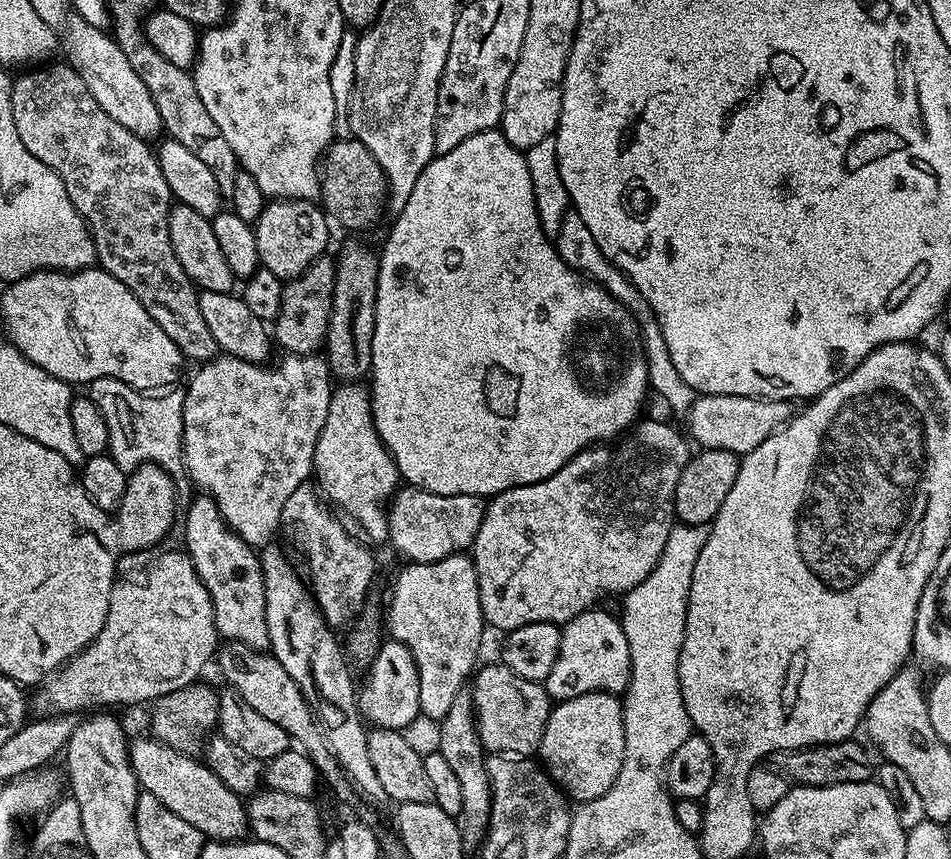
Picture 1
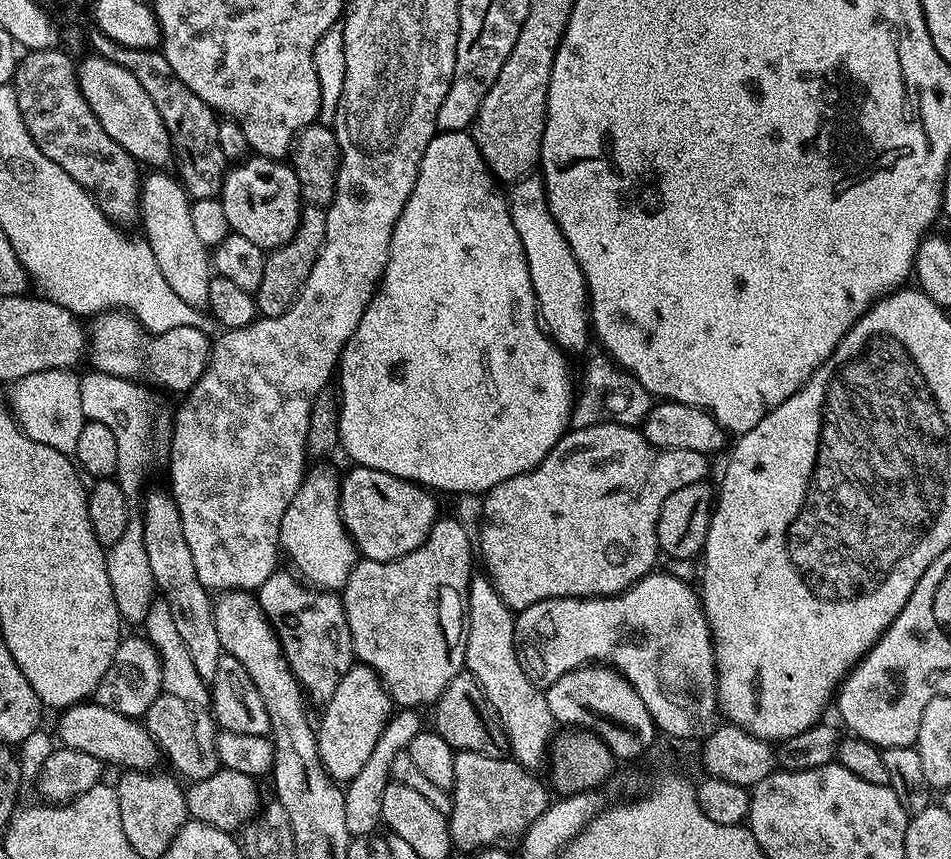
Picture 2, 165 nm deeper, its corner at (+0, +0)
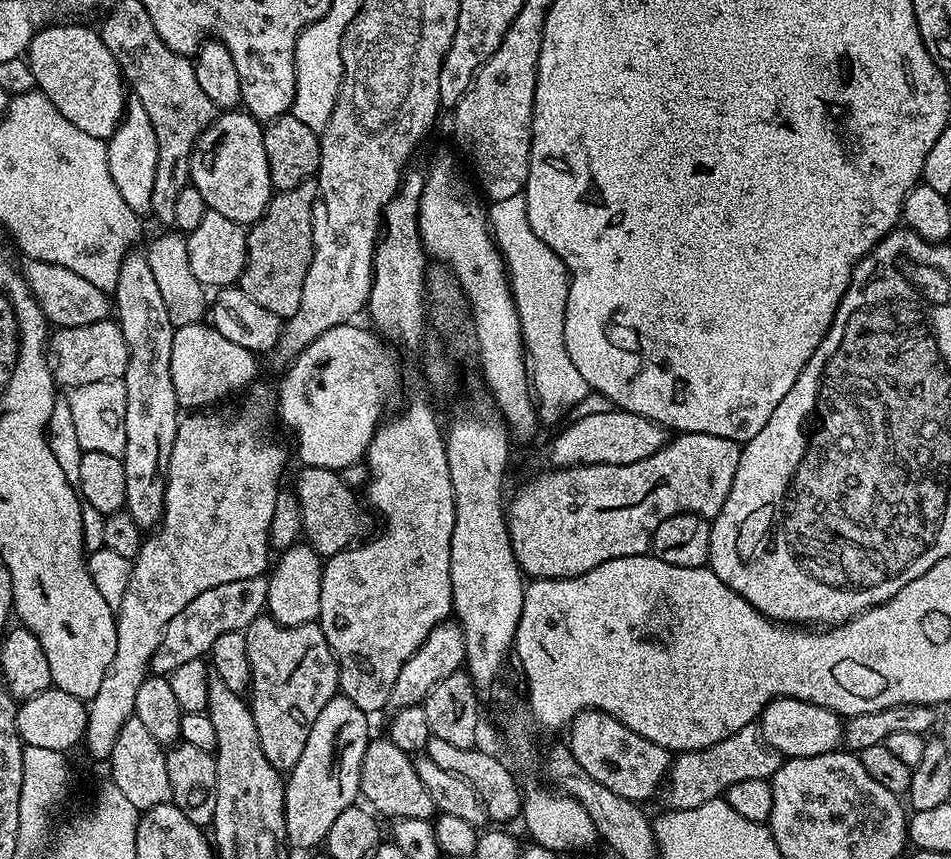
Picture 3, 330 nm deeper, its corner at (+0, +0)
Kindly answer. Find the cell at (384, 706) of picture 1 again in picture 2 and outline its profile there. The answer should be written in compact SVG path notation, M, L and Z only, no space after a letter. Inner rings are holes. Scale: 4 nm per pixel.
M353 663L351 670L344 675L342 682L334 690L334 694L323 705L324 717L318 720L316 741L318 754L322 758L322 766L328 775L337 782L347 782L362 770L366 758L374 750L374 742L378 742L378 734L386 726L388 717L394 711L394 705L384 689L384 683L376 677L376 671L362 663Z

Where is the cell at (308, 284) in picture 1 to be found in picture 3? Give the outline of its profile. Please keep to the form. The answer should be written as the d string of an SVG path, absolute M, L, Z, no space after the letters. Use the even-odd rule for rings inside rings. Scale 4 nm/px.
M315 183L299 184L294 190L276 192L268 203L264 217L247 229L248 257L238 286L258 306L270 310L287 322L302 306L302 288L312 261L314 227L312 228L312 203L317 203L318 188Z

